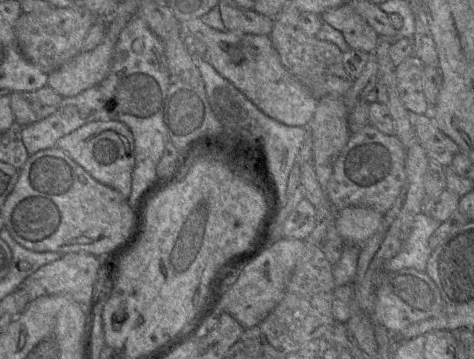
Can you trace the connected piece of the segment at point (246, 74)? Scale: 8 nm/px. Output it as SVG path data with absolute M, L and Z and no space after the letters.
M200 18L188 20L186 26L198 40L205 44L207 52L203 59L207 60L220 75L229 80L263 113L288 126L308 126L315 113L318 100L283 66L270 36L235 33L229 30L218 31L204 24Z

